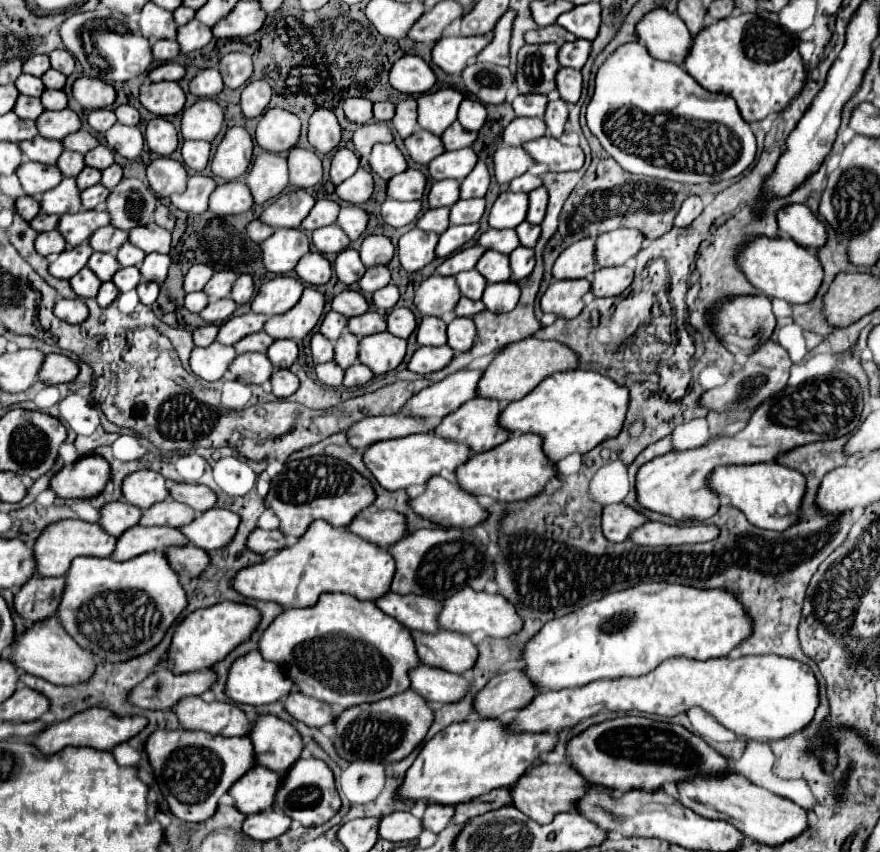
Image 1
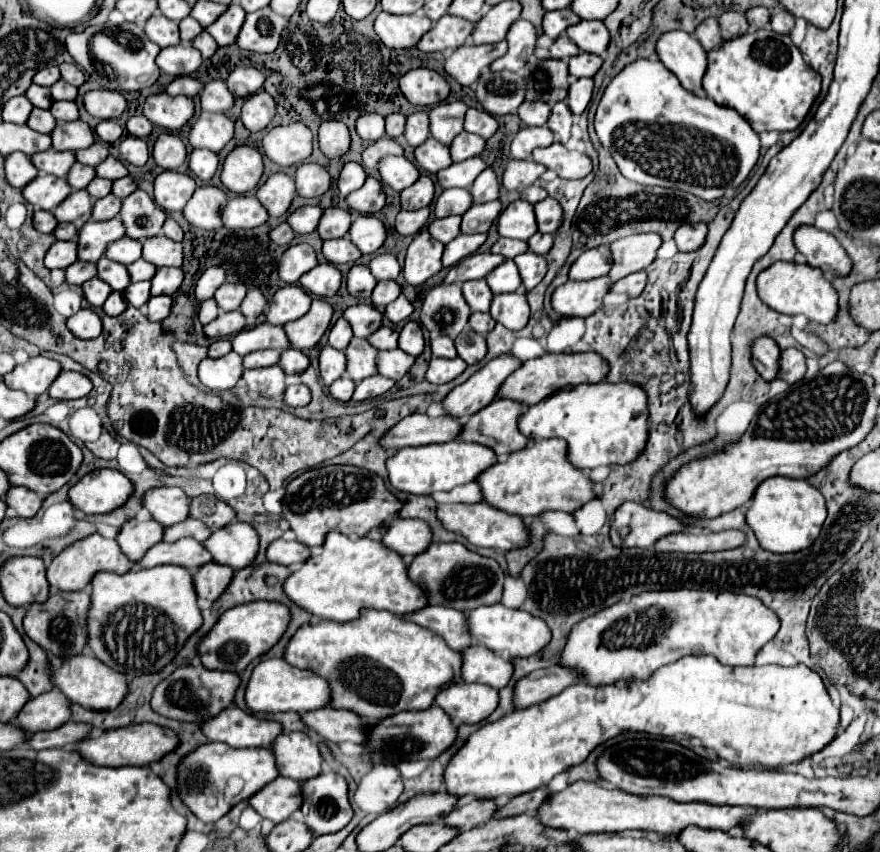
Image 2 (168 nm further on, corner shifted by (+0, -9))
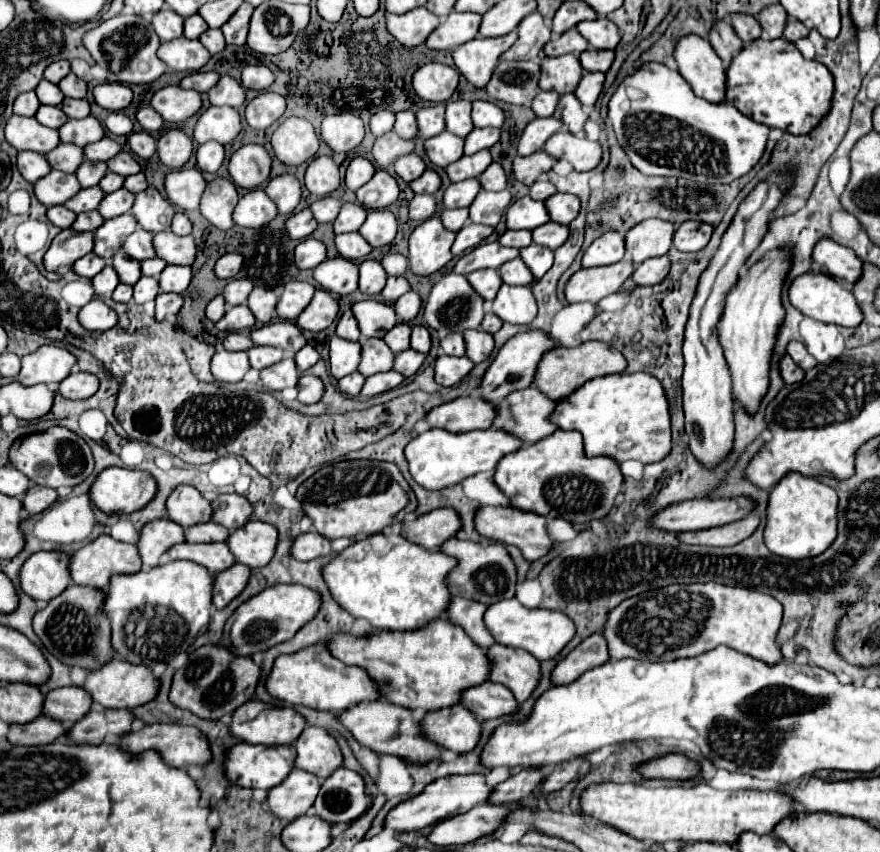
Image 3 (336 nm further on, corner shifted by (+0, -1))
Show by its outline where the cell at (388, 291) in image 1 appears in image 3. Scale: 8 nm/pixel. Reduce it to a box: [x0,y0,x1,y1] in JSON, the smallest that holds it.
[393,291,421,321]

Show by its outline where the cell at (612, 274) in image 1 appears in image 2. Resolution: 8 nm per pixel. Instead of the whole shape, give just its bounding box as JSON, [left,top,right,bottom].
[611,271,647,297]

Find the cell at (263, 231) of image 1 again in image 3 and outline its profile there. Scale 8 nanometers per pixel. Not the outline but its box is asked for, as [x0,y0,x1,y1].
[287,209,317,241]

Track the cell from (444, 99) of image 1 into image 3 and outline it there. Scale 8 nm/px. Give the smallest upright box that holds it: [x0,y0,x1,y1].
[445,99,473,137]

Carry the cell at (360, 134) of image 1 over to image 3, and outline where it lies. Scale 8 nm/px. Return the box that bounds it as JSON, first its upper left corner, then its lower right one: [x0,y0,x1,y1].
[371,131,413,169]

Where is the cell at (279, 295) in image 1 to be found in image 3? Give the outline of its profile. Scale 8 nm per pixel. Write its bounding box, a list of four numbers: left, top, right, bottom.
[277,281,315,321]

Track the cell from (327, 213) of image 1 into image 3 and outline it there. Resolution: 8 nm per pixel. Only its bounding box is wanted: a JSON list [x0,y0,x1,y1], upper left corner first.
[333,203,367,235]

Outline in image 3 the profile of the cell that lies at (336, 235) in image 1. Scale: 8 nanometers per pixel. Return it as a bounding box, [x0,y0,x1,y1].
[335,233,371,259]

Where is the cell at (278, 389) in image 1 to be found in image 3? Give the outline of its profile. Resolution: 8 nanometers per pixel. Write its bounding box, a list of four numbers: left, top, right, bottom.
[297,375,323,403]

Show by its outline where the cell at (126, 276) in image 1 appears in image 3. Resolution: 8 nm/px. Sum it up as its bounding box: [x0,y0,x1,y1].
[133,277,159,303]

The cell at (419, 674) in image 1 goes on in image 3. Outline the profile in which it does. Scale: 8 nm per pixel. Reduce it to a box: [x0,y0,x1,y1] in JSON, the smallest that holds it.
[459,681,517,721]

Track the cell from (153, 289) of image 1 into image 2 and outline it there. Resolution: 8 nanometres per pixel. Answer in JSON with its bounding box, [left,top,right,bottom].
[147,295,173,321]

